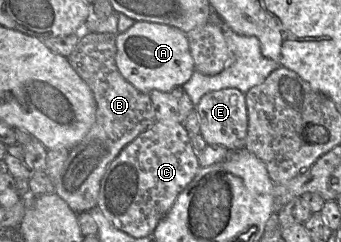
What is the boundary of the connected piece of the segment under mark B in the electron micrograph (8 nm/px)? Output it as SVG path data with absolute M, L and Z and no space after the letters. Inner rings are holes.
M82 31L77 45L67 57L73 69L91 88L96 101L94 124L85 137L75 147L70 149L69 156L56 179L55 193L77 214L88 212L98 205L101 180L109 164L119 155L124 147L157 121L150 94L139 91L122 76L117 67L116 53L116 35Z

